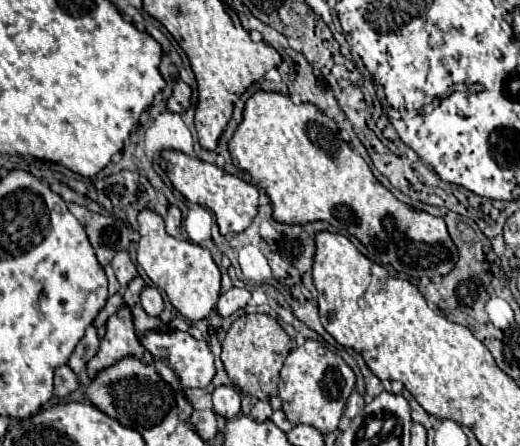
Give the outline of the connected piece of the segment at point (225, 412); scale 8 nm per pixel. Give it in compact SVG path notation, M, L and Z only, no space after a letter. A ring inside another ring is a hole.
M231 385L215 387L213 391L213 411L217 417L231 419L233 415L241 413L241 393Z

